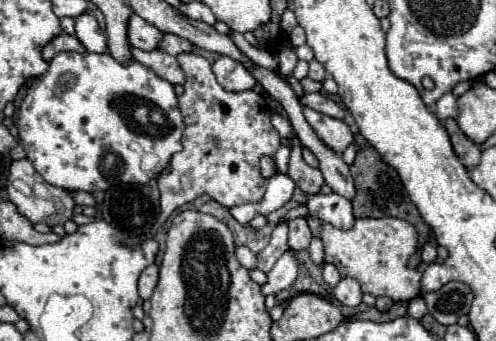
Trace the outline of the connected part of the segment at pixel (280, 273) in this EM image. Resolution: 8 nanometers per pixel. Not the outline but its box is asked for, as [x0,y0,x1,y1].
[261,251,299,295]

